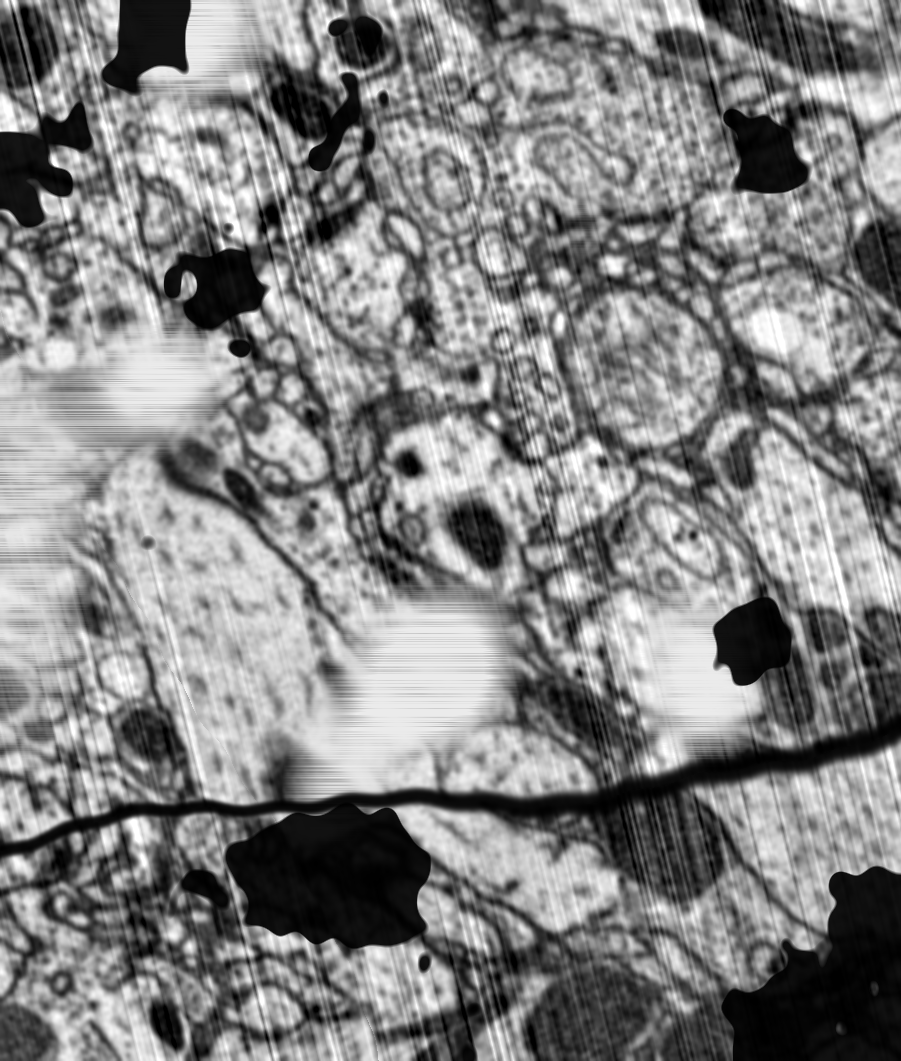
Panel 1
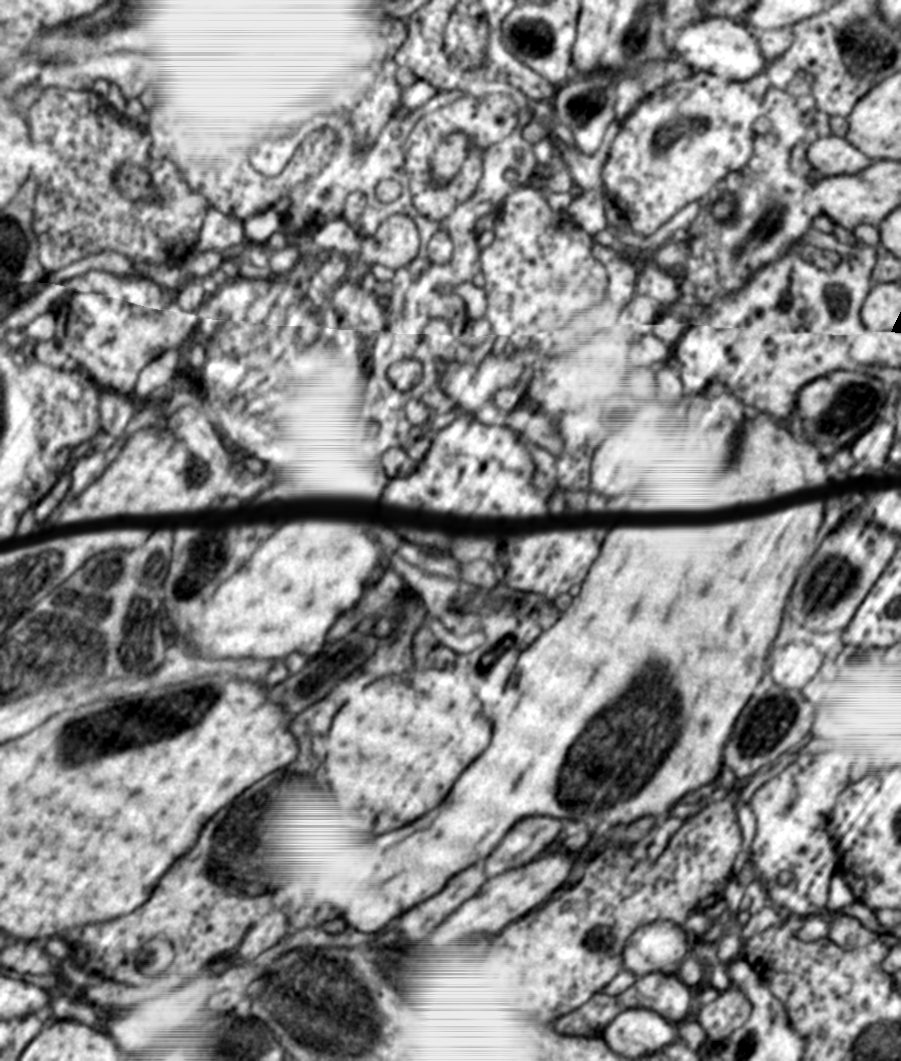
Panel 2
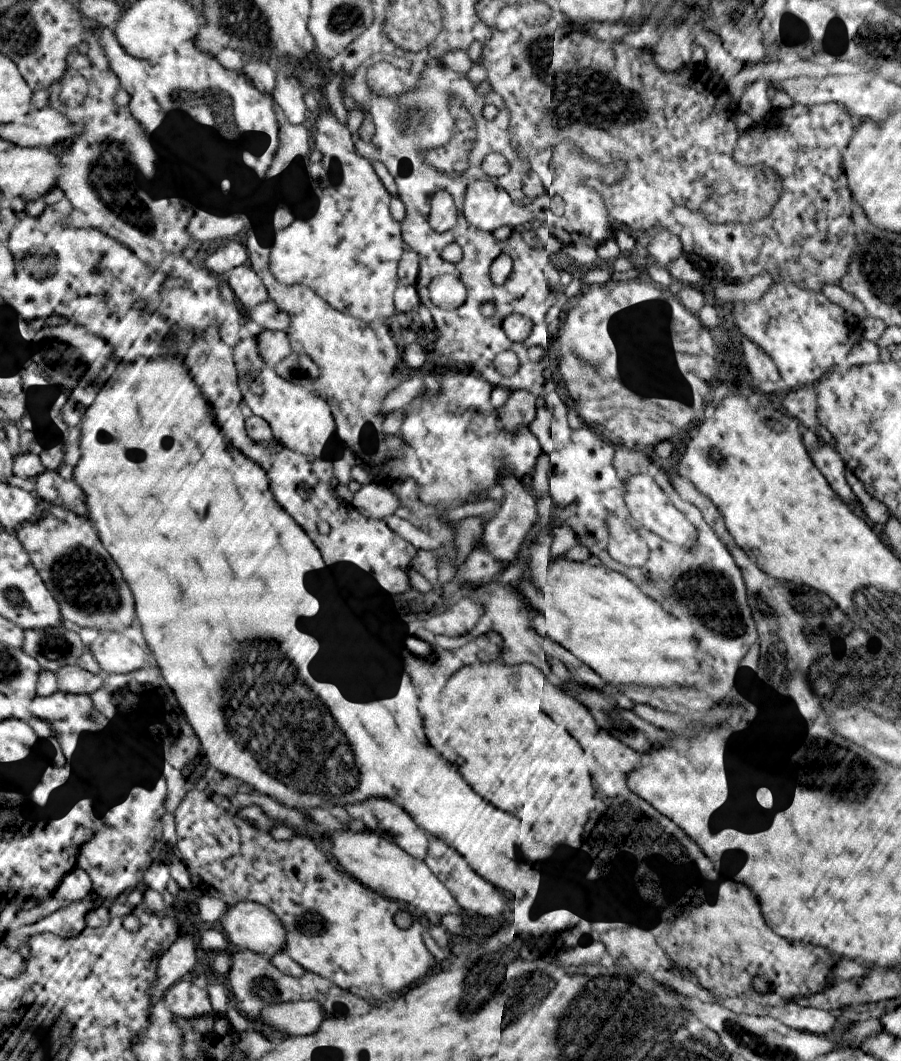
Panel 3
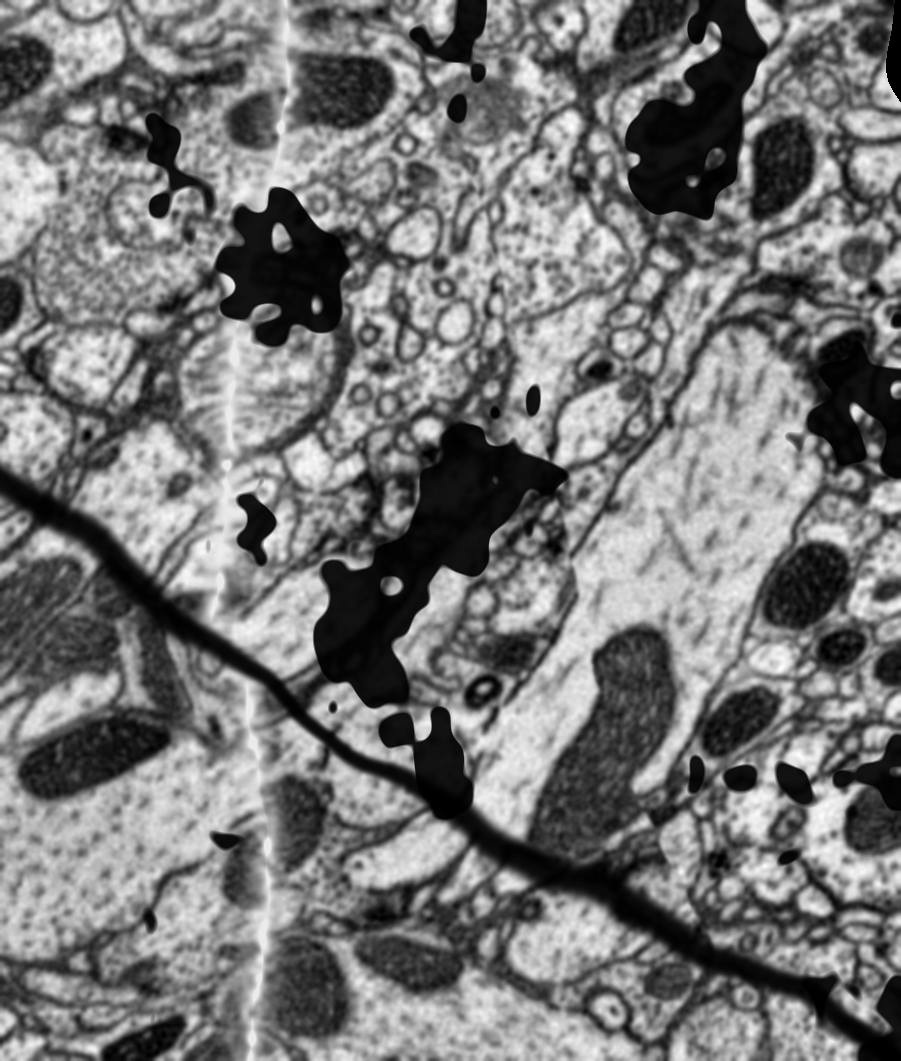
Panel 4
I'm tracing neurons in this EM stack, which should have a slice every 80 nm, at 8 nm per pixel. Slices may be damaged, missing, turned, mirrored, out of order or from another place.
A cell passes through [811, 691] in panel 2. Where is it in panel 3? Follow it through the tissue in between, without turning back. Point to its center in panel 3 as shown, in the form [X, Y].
[72, 679]

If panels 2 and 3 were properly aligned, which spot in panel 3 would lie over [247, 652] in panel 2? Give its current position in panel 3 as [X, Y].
[670, 685]

